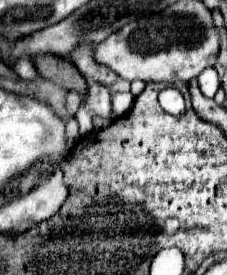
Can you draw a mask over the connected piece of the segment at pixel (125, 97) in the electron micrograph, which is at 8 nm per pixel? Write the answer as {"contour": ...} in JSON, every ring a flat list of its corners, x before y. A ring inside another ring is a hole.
{"contour":[[113,92,111,106,113,106,113,118,121,118,123,114,127,114,131,110,133,94,131,92]]}

